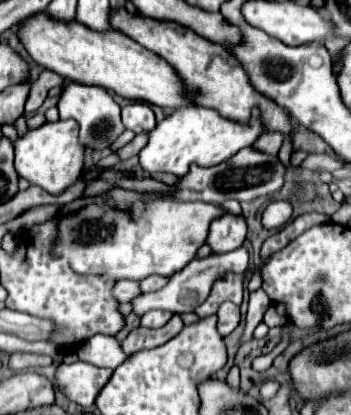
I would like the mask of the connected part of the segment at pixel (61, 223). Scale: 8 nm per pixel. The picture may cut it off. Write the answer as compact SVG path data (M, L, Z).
M135 201L129 209L119 209L111 203L89 203L57 217L53 255L65 259L75 273L101 275L113 281L141 281L149 275L171 277L197 255L209 223L223 213L221 207L199 201Z

